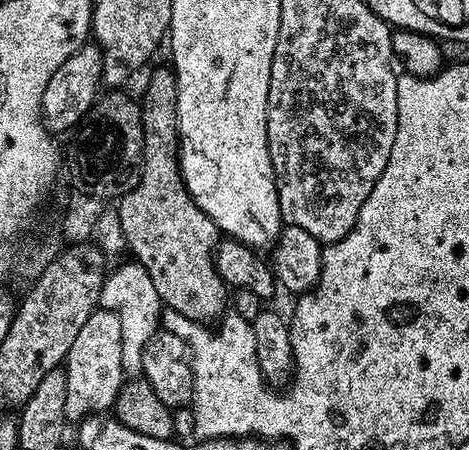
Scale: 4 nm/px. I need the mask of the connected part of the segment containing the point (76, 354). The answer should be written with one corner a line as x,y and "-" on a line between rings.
95,310
85,322
69,346
65,361
68,378
68,421
83,420
94,412
110,413
115,406
115,399
125,383
125,373
121,366
121,322
117,314

